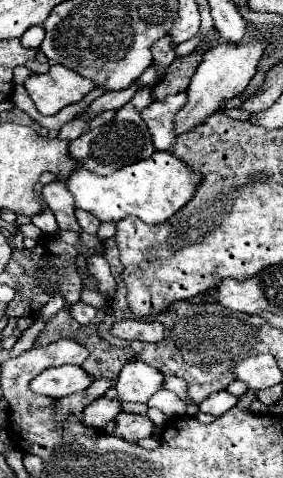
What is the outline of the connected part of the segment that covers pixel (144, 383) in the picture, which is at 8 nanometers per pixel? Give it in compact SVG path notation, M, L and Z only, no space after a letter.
M130 361L128 365L122 367L116 381L118 399L146 403L162 387L162 381L164 377L156 367L144 361Z

